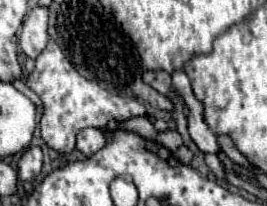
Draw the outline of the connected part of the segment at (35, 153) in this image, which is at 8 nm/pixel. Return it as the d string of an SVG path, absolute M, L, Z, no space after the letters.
M28 147L18 161L18 179L20 181L34 179L42 169L42 157L44 155L40 147Z

